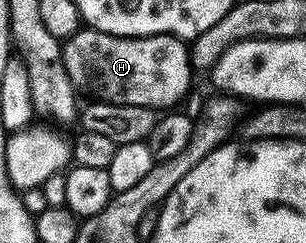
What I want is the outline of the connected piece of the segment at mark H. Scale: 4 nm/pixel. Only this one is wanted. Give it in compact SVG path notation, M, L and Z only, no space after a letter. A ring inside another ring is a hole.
M84 26L69 40L63 41L62 47L66 74L70 78L72 87L77 93L89 92L92 95L89 97L106 104L146 106L157 110L168 110L179 105L176 103L187 94L188 87L194 79L189 45L177 36L115 36Z

